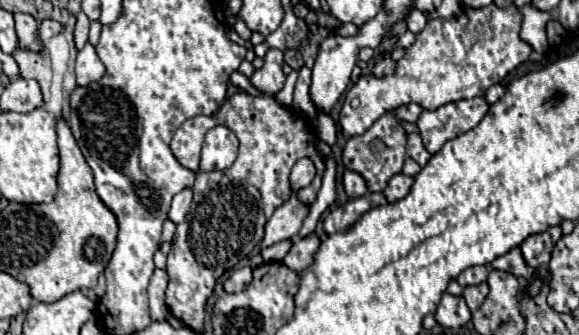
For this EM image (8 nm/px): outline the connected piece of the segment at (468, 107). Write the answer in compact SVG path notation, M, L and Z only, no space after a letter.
M483 96L449 102L437 110L423 110L421 118L417 120L417 126L425 148L431 154L439 152L447 140L475 128L487 114L487 110L489 104Z

